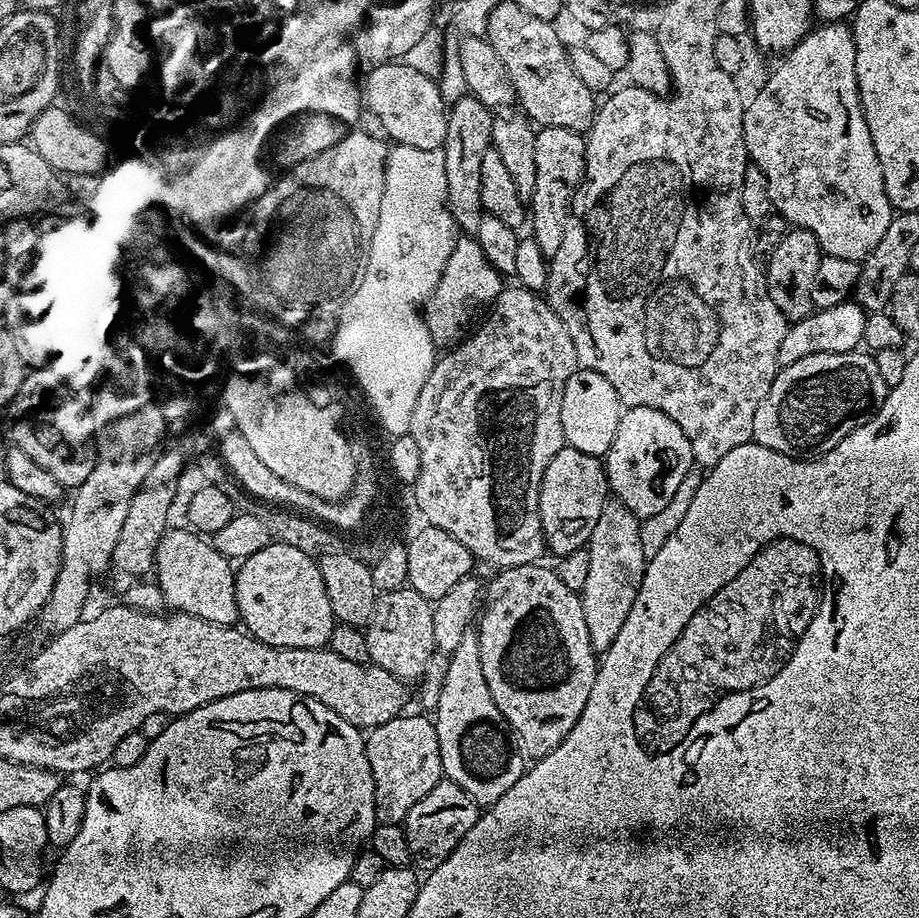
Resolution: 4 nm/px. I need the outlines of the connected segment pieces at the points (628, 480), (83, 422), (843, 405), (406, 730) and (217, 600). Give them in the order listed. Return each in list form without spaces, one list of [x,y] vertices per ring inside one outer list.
[[[650,406],[621,411],[618,434],[614,434],[614,442],[610,442],[610,450],[602,463],[611,495],[641,518],[659,514],[670,498],[674,498],[682,478],[694,468],[690,442],[686,442],[682,426],[674,418],[666,418],[662,410],[650,410]]]
[[[51,366],[31,369],[25,375],[18,394],[14,394],[10,405],[12,412],[12,441],[29,458],[34,458],[42,470],[46,470],[66,490],[74,490],[94,470],[96,461],[96,439],[91,411],[85,401],[77,398],[72,389],[54,374]]]
[[[867,351],[823,352],[798,358],[798,362],[783,365],[777,371],[766,398],[762,398],[762,406],[758,406],[758,414],[754,414],[752,440],[787,456],[825,456],[827,452],[834,450],[834,446],[838,446],[838,442],[842,442],[842,438],[846,438],[846,434],[862,426],[880,409],[888,396],[888,389],[888,384],[882,382],[882,374],[878,374],[875,355]]]
[[[424,714],[408,715],[395,716],[390,722],[371,729],[364,741],[370,774],[374,778],[376,819],[382,824],[403,825],[410,809],[422,802],[444,776],[435,723]]]
[[[184,526],[169,527],[156,547],[154,580],[160,585],[169,609],[215,624],[232,626],[237,623],[240,611],[233,565],[201,533]]]

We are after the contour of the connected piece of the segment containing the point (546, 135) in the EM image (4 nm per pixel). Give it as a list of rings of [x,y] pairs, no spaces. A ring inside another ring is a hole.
[[[540,128],[536,134],[534,163],[538,179],[534,182],[534,194],[530,201],[530,235],[538,242],[542,254],[549,258],[558,254],[558,246],[562,246],[562,234],[566,230],[576,187],[584,181],[584,142],[585,137],[581,133],[565,128]]]

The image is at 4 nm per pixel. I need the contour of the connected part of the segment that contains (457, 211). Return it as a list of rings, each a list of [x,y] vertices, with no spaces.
[[[467,94],[459,101],[451,105],[448,114],[448,125],[446,126],[446,138],[444,139],[444,165],[446,166],[446,190],[448,194],[448,209],[452,215],[457,229],[464,234],[474,234],[486,215],[482,206],[482,162],[486,154],[493,151],[492,135],[494,134],[494,122],[496,116],[493,109],[487,108],[474,95]]]

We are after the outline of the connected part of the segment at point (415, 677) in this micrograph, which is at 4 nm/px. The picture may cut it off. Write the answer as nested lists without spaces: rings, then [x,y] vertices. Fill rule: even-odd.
[[[407,586],[383,593],[377,599],[364,632],[369,661],[382,666],[382,670],[390,670],[390,674],[402,681],[419,681],[426,662],[438,651],[434,640],[432,609],[433,605],[425,596]]]

